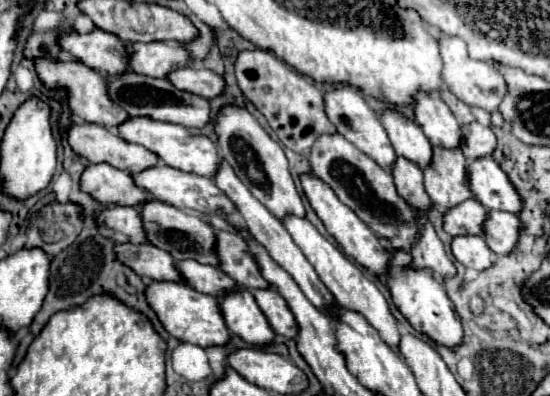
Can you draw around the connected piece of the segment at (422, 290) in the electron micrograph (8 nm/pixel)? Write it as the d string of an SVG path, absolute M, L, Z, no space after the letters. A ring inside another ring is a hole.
M394 252L390 270L388 270L388 286L392 292L392 300L402 312L402 316L410 322L410 326L416 332L426 334L432 338L438 346L460 346L464 332L460 324L460 316L452 304L452 300L446 296L446 290L442 282L434 280L434 274L430 270L414 270L412 268L412 256L408 252Z

